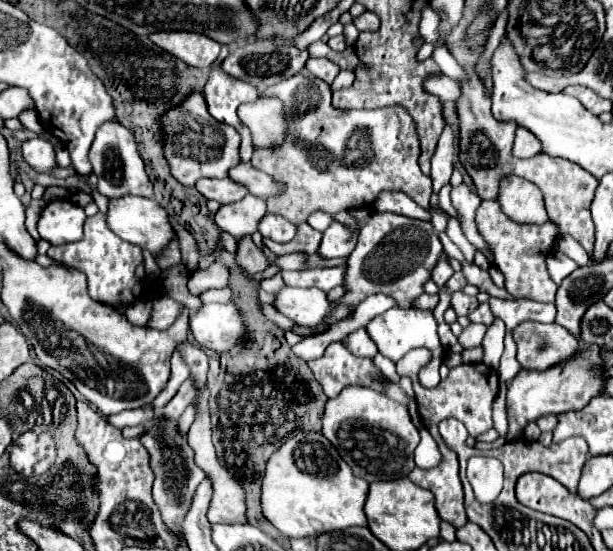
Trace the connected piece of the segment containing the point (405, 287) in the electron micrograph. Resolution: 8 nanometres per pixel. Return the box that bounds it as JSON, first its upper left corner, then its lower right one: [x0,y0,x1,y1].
[339,212,443,308]

